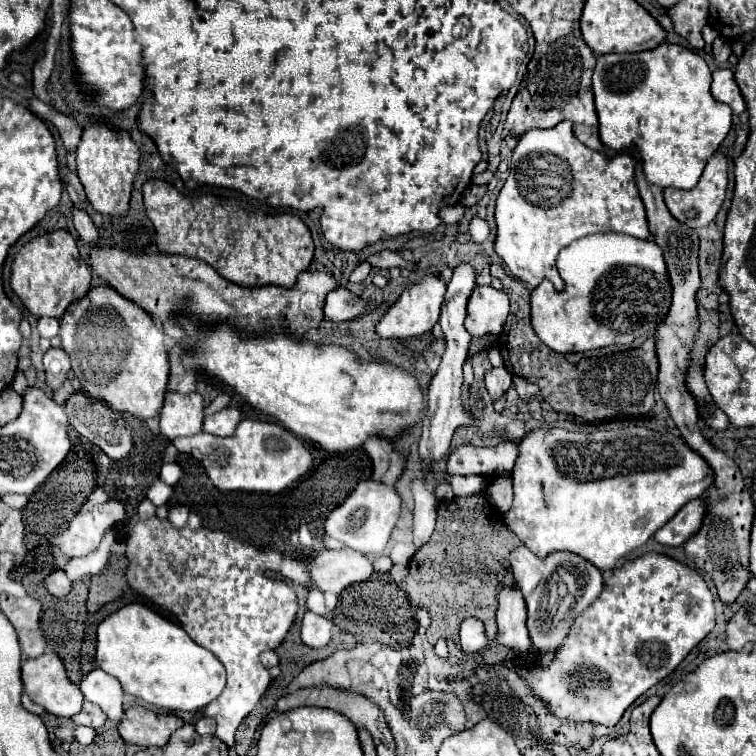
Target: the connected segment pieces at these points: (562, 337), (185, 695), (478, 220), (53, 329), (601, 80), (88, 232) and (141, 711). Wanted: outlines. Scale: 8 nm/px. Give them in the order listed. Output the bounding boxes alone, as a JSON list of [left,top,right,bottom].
[[530,233,672,353],[96,603,226,711],[469,215,490,243],[36,317,58,339],[592,43,732,189],[72,205,98,243],[118,707,184,747]]

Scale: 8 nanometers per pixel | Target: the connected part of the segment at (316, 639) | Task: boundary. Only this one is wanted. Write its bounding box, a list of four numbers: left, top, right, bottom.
[300,611,332,649]

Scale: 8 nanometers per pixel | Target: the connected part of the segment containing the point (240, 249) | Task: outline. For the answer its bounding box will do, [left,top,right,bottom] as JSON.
[142,179,314,287]

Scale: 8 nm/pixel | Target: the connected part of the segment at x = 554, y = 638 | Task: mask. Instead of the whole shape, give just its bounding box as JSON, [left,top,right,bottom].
[510,545,602,657]

